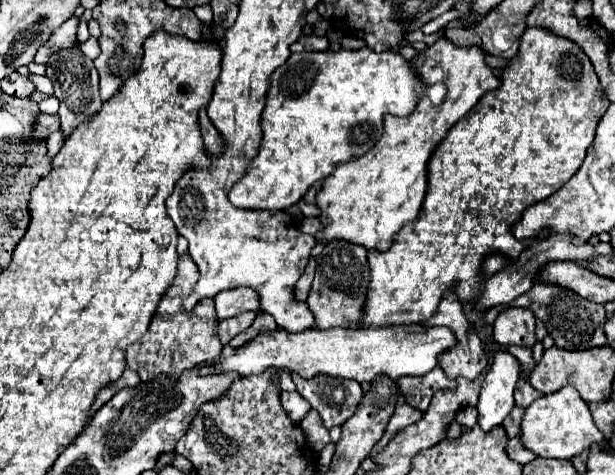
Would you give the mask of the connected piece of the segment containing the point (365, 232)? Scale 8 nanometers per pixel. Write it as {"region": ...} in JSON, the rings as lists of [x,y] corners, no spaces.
{"region":[[[444,38],[420,52],[412,60],[412,66],[426,86],[438,82],[446,86],[444,102],[436,108],[424,96],[410,116],[386,116],[384,134],[376,146],[356,160],[342,162],[322,182],[322,190],[316,198],[322,230],[314,234],[316,242],[328,244],[332,240],[346,240],[366,250],[388,250],[394,234],[420,214],[428,182],[426,164],[438,142],[486,92],[500,86],[500,78],[484,64],[484,52],[478,46],[460,48]]]}

